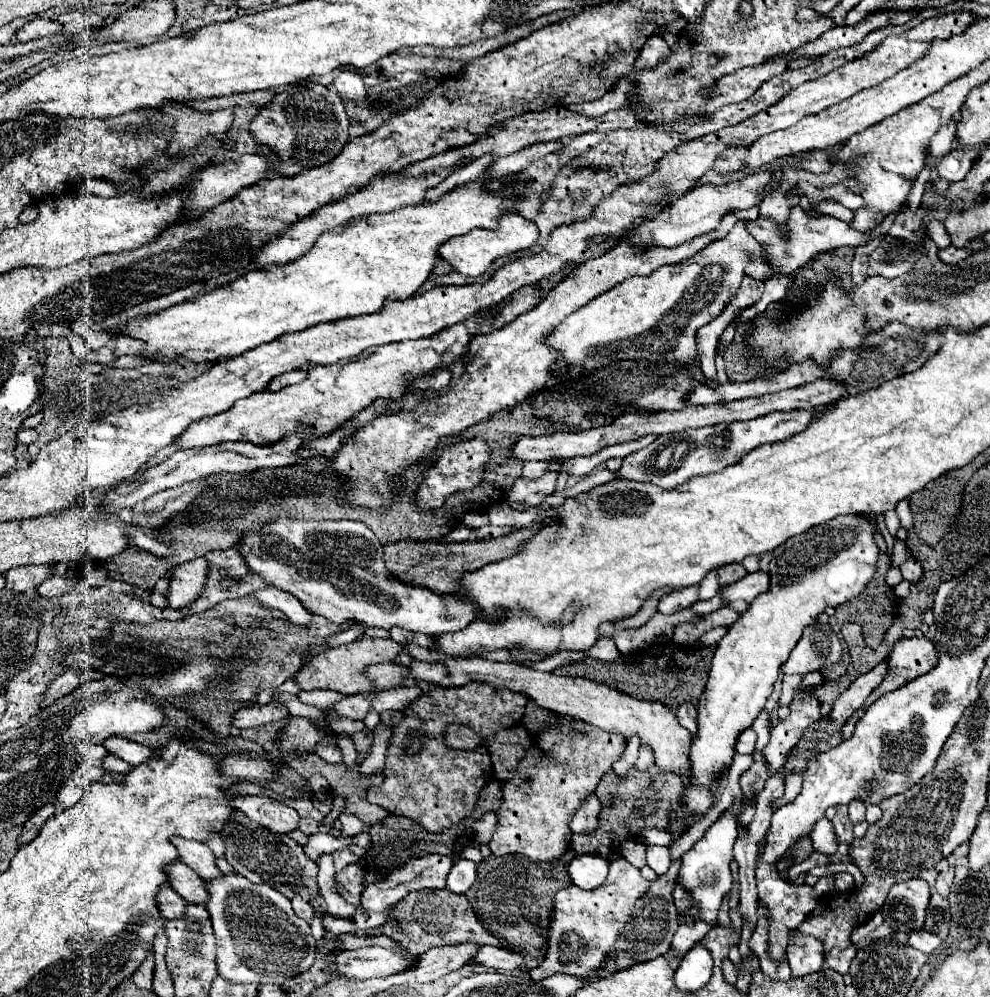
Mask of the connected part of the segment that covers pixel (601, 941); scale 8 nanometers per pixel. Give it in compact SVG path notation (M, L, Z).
M617 857L611 861L609 875L601 887L585 891L571 885L557 891L547 929L547 953L543 963L529 971L531 979L539 981L551 973L571 973L575 977L595 975L603 957L611 953L623 925L631 917L635 901L641 899L649 887L651 881L647 881L637 867L625 857Z

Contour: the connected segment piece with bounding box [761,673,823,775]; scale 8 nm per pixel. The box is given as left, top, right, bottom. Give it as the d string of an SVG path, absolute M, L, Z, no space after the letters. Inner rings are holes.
M807 673L801 681L801 685L795 689L793 693L793 701L791 701L791 715L785 721L779 721L775 725L775 729L771 731L771 739L767 743L767 747L761 751L765 757L765 763L769 767L769 773L777 773L781 769L781 765L785 763L787 753L793 749L793 745L801 739L803 731L815 723L821 717L819 711L819 703L815 699L811 701L803 701L801 693L805 689L817 687L823 683L821 673Z

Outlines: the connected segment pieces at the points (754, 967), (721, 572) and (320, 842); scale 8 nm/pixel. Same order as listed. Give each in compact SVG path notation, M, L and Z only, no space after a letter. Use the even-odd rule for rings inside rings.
M751 951L751 955L749 955L749 957L743 957L743 959L741 959L741 963L739 963L739 965L735 965L735 971L737 971L737 973L747 971L747 973L751 973L751 975L759 973L759 971L761 971L761 969L759 969L759 957Z
M741 563L727 565L727 567L717 569L717 581L719 581L721 585L727 585L727 583L731 583L731 581L739 581L739 579L743 579L745 575L747 575L747 571L745 571L745 567L743 567Z
M313 835L303 849L311 859L317 859L321 853L333 853L345 845L349 845L349 839L335 839L333 835Z

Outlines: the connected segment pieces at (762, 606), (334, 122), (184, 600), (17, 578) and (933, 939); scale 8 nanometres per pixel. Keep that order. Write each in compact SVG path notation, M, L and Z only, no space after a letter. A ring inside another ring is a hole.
M839 515L823 525L811 527L799 537L787 539L773 551L769 561L769 591L755 597L751 607L729 627L727 635L719 641L705 693L699 701L699 733L693 739L691 763L693 781L685 789L683 809L671 813L669 831L679 837L687 831L687 817L703 813L711 807L711 787L725 767L731 765L735 755L735 739L739 733L753 725L763 711L767 697L777 681L779 667L787 661L791 649L797 645L803 629L817 621L829 609L853 601L875 577L877 559L881 549L875 541L877 525L865 515Z
M297 83L283 89L271 103L259 109L249 129L255 141L283 157L283 165L275 167L281 175L295 175L303 169L323 165L339 155L349 141L349 117L339 93L329 91L319 83Z
M203 557L175 567L167 593L169 607L183 609L191 605L205 591L207 575L209 575L209 563Z
M29 565L29 567L15 567L5 573L7 579L7 589L15 593L27 593L29 589L37 587L49 577L49 567L39 567L39 565Z
M919 929L919 931L915 931L915 933L909 935L909 945L913 949L925 953L925 955L929 955L931 951L935 951L939 947L939 943L941 943L941 939L935 933L927 933L925 929Z

